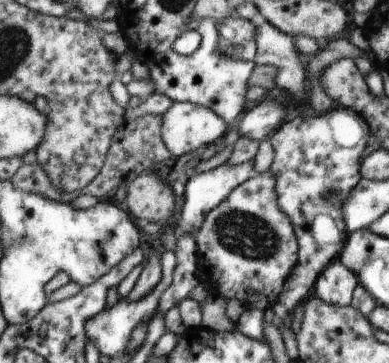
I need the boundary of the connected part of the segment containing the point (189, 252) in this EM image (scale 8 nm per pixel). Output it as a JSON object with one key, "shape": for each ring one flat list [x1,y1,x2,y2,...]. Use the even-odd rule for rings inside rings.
{"shape":[[183,234,175,240,175,268,172,272,172,281,163,294,159,296,155,314,165,314,169,308,177,305,187,296,187,292,198,283,195,270,198,268,196,258,196,242,191,234]]}

